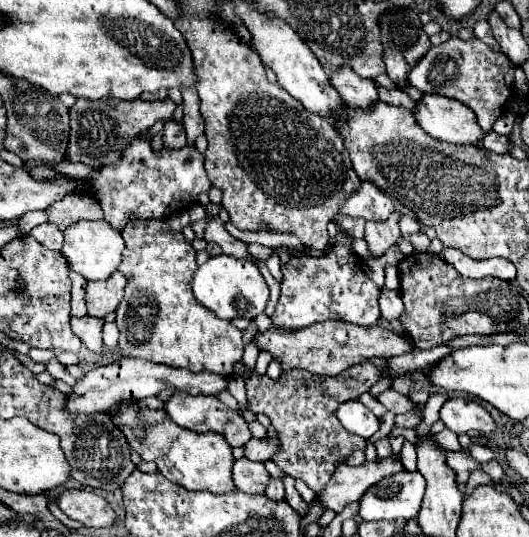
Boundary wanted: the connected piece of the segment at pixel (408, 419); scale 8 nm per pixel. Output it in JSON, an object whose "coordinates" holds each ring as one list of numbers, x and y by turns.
{"coordinates":[[417,405,417,411,395,417,395,427,417,427,423,421,423,405]]}

